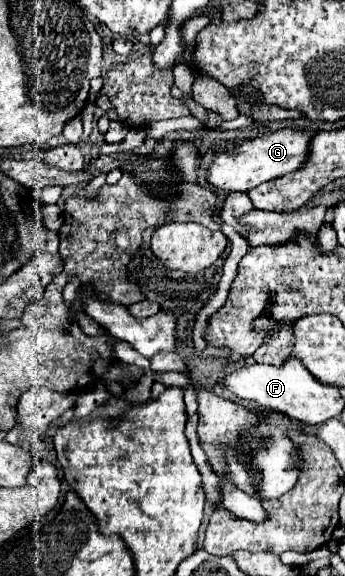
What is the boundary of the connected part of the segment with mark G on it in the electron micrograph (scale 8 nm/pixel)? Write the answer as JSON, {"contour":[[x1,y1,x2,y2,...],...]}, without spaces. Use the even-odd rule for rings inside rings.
{"contour":[[284,128,276,132,266,132,254,140,246,140,240,146,222,152,214,158,214,162,208,166,206,182,222,192,248,192,258,184,298,170,308,156,308,142,312,140,312,136,312,130]]}

